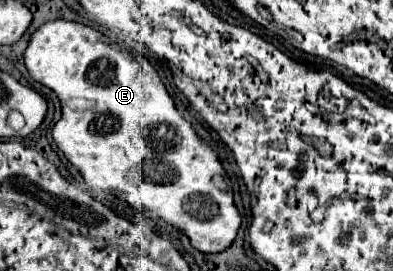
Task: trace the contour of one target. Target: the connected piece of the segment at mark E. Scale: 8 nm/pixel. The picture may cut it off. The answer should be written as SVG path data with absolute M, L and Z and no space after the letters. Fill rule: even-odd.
M59 18L45 22L33 32L23 58L31 78L59 96L61 118L53 126L53 140L91 188L115 192L119 200L135 210L147 208L169 226L181 230L199 252L213 254L231 246L241 226L231 180L217 154L201 142L191 124L175 110L159 74L144 55L115 50L99 30Z

